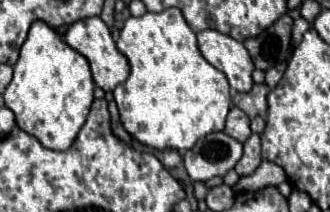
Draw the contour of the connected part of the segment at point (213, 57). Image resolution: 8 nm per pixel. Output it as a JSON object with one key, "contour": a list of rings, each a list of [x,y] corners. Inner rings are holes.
{"contour":[[[206,29],[198,33],[198,47],[204,59],[214,65],[218,71],[226,75],[230,81],[232,91],[250,91],[254,81],[252,81],[252,71],[254,63],[246,51],[246,47],[232,39],[230,35],[224,35],[214,29]]]}

